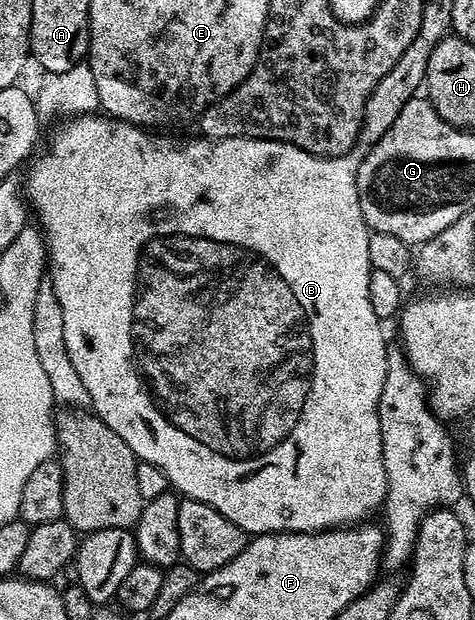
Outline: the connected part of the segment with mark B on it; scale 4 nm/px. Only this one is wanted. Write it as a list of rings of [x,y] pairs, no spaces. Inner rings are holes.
[[[93,112],[93,113],[88,113],[88,114],[79,114],[79,115],[77,115],[77,116],[75,116],[75,117],[67,117],[67,118],[66,118],[66,119],[65,119],[65,121],[63,121],[63,122],[62,122],[62,123],[61,123],[61,124],[63,124],[63,126],[58,126],[58,127],[56,127],[56,128],[55,128],[55,130],[54,130],[54,135],[52,135],[52,136],[51,136],[51,138],[50,138],[50,143],[48,143],[48,144],[47,144],[47,146],[46,146],[46,151],[44,151],[44,152],[43,152],[43,154],[42,154],[42,155],[40,155],[40,154],[41,154],[41,153],[39,153],[39,154],[38,154],[38,155],[37,155],[37,157],[35,157],[35,158],[34,158],[34,159],[33,159],[33,161],[31,161],[31,162],[30,162],[30,163],[29,163],[29,166],[30,166],[30,165],[31,165],[31,166],[30,166],[30,171],[28,171],[28,172],[27,172],[27,174],[26,174],[26,176],[25,176],[25,175],[24,175],[24,194],[25,194],[25,197],[26,197],[26,198],[27,198],[27,199],[28,199],[28,202],[29,202],[29,205],[30,205],[30,206],[31,206],[31,207],[32,207],[32,210],[33,210],[33,206],[32,206],[32,205],[34,205],[34,210],[35,210],[35,212],[36,212],[36,213],[38,213],[38,219],[36,219],[36,222],[37,222],[37,225],[38,225],[38,226],[39,226],[39,227],[40,227],[40,229],[41,229],[41,232],[42,232],[42,236],[43,236],[43,238],[45,238],[45,240],[46,240],[46,253],[47,253],[47,255],[48,255],[48,273],[49,273],[49,274],[50,274],[50,276],[51,276],[51,278],[52,278],[52,288],[54,288],[54,289],[55,289],[55,294],[56,294],[56,299],[58,299],[58,301],[59,301],[59,302],[60,302],[60,309],[61,309],[61,311],[62,311],[62,312],[63,312],[63,318],[64,318],[64,348],[66,348],[66,349],[67,349],[67,352],[68,352],[68,357],[69,357],[69,359],[70,359],[70,360],[71,360],[71,362],[72,362],[72,366],[73,366],[73,368],[76,368],[76,373],[77,373],[77,375],[78,375],[78,376],[80,376],[80,381],[81,381],[81,383],[83,383],[83,384],[84,384],[84,387],[85,387],[85,388],[87,388],[87,390],[88,390],[88,396],[90,396],[90,397],[91,397],[91,407],[92,407],[92,410],[93,410],[93,413],[95,413],[95,414],[97,414],[97,415],[98,415],[98,417],[100,417],[100,418],[102,418],[102,419],[103,419],[103,420],[104,420],[104,424],[108,424],[108,428],[112,428],[112,432],[116,432],[116,436],[120,436],[120,440],[124,440],[124,444],[128,444],[128,448],[132,448],[132,452],[133,452],[133,453],[134,453],[134,456],[135,456],[135,458],[137,458],[137,459],[139,459],[139,460],[141,460],[141,461],[144,461],[144,462],[147,462],[147,463],[148,463],[148,464],[156,464],[156,468],[160,468],[160,469],[161,469],[161,470],[162,470],[162,471],[163,471],[163,472],[164,472],[164,476],[165,476],[165,477],[166,477],[166,481],[167,481],[167,483],[169,483],[169,485],[170,485],[170,486],[171,486],[171,487],[173,487],[173,489],[174,489],[174,490],[175,490],[175,491],[177,491],[177,493],[178,493],[178,494],[179,494],[179,495],[182,495],[182,496],[185,496],[185,497],[188,497],[188,498],[195,498],[195,499],[196,499],[196,500],[200,500],[200,501],[201,501],[201,502],[203,502],[203,503],[204,503],[204,504],[208,504],[208,505],[209,505],[209,506],[211,506],[211,507],[212,507],[212,508],[216,508],[216,512],[220,512],[220,513],[221,513],[221,514],[223,514],[223,515],[224,515],[224,516],[228,516],[228,520],[232,520],[232,524],[236,524],[236,525],[237,525],[237,526],[238,526],[238,527],[240,527],[240,529],[242,529],[242,531],[244,531],[244,533],[246,533],[246,535],[247,535],[247,536],[257,536],[257,535],[259,535],[259,534],[313,534],[313,533],[315,533],[315,532],[321,532],[321,531],[324,531],[324,530],[333,530],[333,529],[335,529],[335,528],[345,528],[345,527],[347,527],[347,526],[349,526],[349,525],[351,525],[351,524],[358,524],[358,523],[361,523],[361,522],[362,522],[362,521],[363,521],[363,520],[366,520],[366,519],[369,519],[369,518],[366,518],[366,517],[368,517],[368,516],[369,516],[369,514],[374,514],[374,513],[376,513],[376,512],[377,512],[377,510],[378,510],[378,513],[379,513],[379,511],[381,511],[381,510],[382,510],[382,509],[383,509],[383,506],[384,506],[384,503],[385,503],[385,500],[386,500],[386,491],[387,491],[387,488],[386,488],[386,469],[385,469],[385,468],[384,468],[384,456],[383,456],[383,455],[382,455],[382,437],[381,437],[381,436],[380,436],[380,416],[379,416],[379,415],[378,415],[378,405],[379,405],[379,404],[380,404],[380,394],[381,394],[381,393],[382,393],[382,392],[384,392],[384,380],[385,380],[385,379],[386,379],[386,352],[387,352],[387,349],[388,349],[388,343],[386,343],[386,338],[385,338],[385,336],[384,336],[384,335],[382,335],[382,326],[383,326],[383,323],[382,323],[382,322],[381,322],[381,321],[380,321],[380,319],[378,319],[378,317],[377,317],[377,316],[376,316],[376,312],[372,312],[372,303],[370,303],[370,302],[369,302],[369,300],[368,300],[368,276],[369,276],[369,275],[370,275],[370,272],[371,272],[371,268],[370,268],[370,261],[369,261],[369,260],[368,260],[368,236],[369,236],[369,235],[370,235],[370,233],[371,233],[371,232],[372,232],[372,231],[371,231],[371,229],[370,229],[370,227],[369,227],[369,226],[367,226],[367,225],[366,225],[366,221],[365,221],[365,220],[364,220],[364,212],[360,212],[360,196],[359,196],[359,195],[358,195],[358,169],[359,169],[359,168],[360,168],[360,164],[361,164],[361,163],[362,163],[362,162],[363,162],[363,160],[365,160],[365,159],[366,159],[366,150],[365,150],[365,149],[362,149],[362,148],[355,148],[355,149],[353,149],[353,150],[350,150],[350,151],[349,151],[349,152],[347,152],[347,153],[346,153],[346,154],[341,154],[341,155],[340,155],[340,156],[336,156],[336,157],[335,157],[335,158],[321,158],[321,157],[320,157],[320,156],[316,156],[316,155],[315,155],[315,154],[309,154],[309,153],[308,153],[308,152],[304,152],[304,151],[303,151],[303,150],[301,150],[301,149],[300,149],[300,148],[296,148],[296,147],[295,147],[295,146],[293,146],[293,145],[292,145],[292,144],[288,144],[288,143],[287,143],[287,142],[273,142],[273,141],[272,141],[272,140],[268,140],[268,139],[267,139],[267,138],[204,138],[204,137],[201,137],[201,136],[195,136],[195,138],[165,138],[165,136],[164,136],[164,135],[162,135],[162,134],[165,134],[165,133],[162,133],[162,132],[151,132],[151,131],[150,131],[150,130],[149,130],[149,129],[146,129],[146,128],[143,128],[143,127],[140,127],[140,126],[133,126],[133,124],[132,124],[132,123],[131,123],[131,122],[122,122],[122,121],[120,121],[120,120],[119,120],[119,119],[118,119],[118,118],[111,118],[111,117],[109,117],[109,116],[107,116],[107,115],[106,115],[106,114],[105,114],[105,113],[102,113],[102,112]]]

